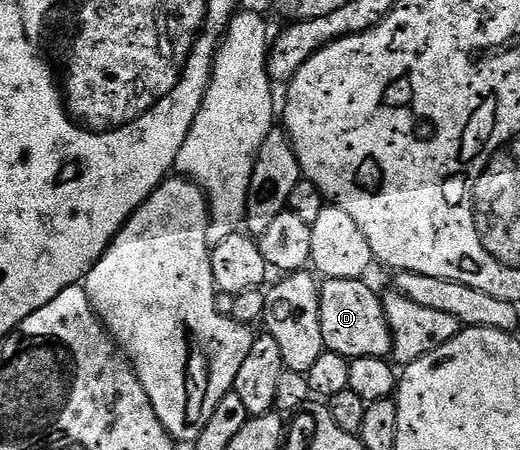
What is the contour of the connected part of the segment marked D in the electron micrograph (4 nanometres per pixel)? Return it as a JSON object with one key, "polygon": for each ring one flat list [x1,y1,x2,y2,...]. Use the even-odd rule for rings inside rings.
{"polygon":[[327,279,320,285,322,339,327,352,349,359,387,358,391,354,392,332,384,314,384,302,381,294,376,294,366,282,364,279]]}

